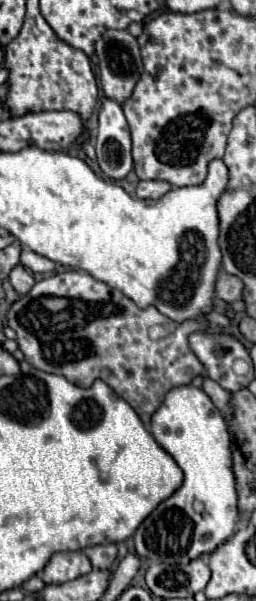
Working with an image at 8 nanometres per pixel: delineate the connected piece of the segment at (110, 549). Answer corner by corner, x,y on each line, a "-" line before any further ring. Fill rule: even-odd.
113,543
93,545
93,547
87,547
83,553
89,557
95,569
109,569
117,557
117,547

